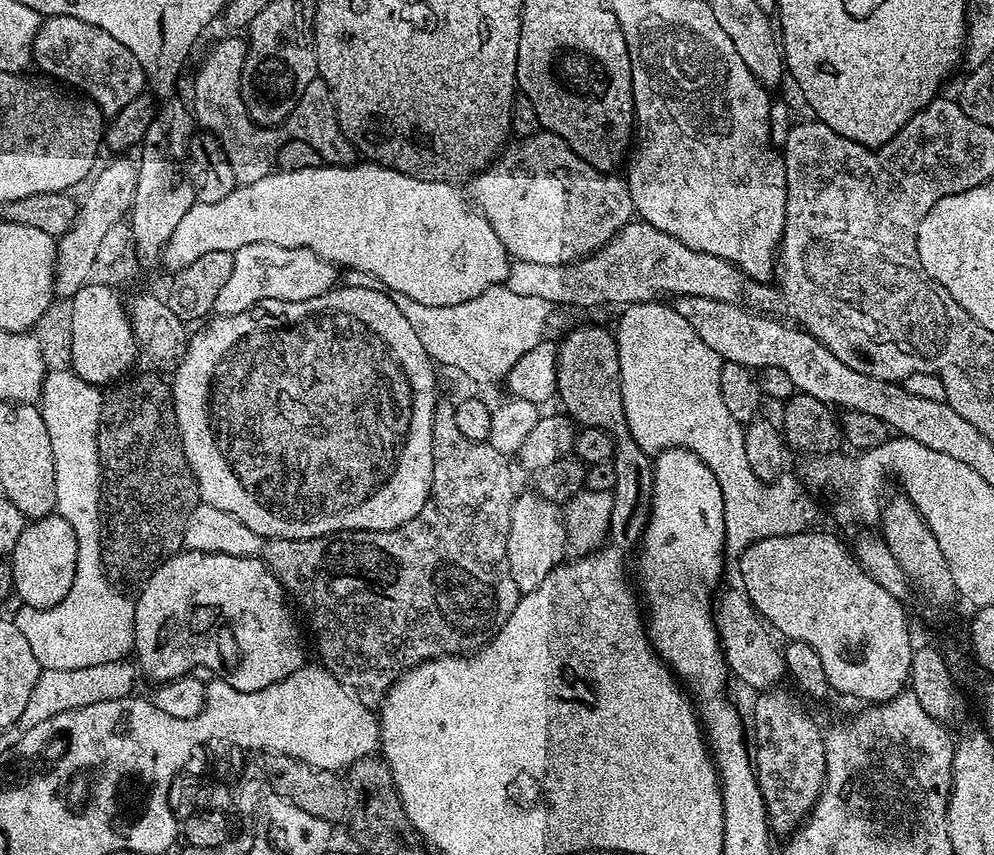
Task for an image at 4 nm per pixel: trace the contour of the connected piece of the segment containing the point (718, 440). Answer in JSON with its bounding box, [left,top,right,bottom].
[614,303,816,558]

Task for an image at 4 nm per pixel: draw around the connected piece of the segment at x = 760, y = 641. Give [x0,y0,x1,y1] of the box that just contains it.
[714,587,785,690]

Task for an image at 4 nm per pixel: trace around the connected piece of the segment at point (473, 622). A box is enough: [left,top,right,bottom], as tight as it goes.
[263,402,522,705]

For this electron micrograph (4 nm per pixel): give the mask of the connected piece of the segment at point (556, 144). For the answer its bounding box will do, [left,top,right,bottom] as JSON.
[470,130,634,266]

